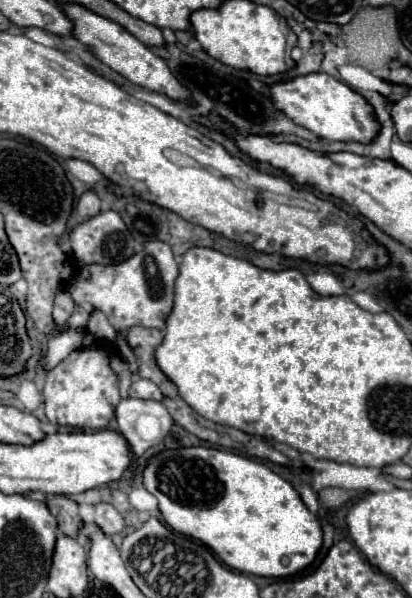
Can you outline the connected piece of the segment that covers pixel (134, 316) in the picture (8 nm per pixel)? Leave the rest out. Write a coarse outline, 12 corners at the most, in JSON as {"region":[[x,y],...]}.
{"region":[[150,240],[124,264],[90,266],[68,292],[132,326],[166,328],[178,264]]}

